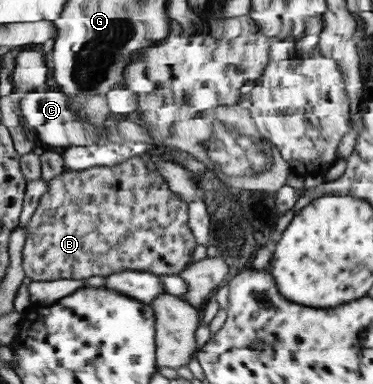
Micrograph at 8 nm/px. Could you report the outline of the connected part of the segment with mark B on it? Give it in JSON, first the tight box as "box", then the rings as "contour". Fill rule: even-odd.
{"box":[23,156,198,281],"contour":[[[135,156],[129,160],[123,161],[114,167],[96,166],[84,171],[66,170],[59,176],[52,178],[48,183],[48,189],[41,196],[27,227],[27,240],[24,246],[23,266],[26,275],[33,281],[54,281],[61,279],[81,280],[91,278],[91,276],[111,276],[124,270],[139,270],[141,272],[151,272],[157,276],[179,275],[191,262],[193,250],[198,241],[195,238],[194,231],[190,227],[190,204],[181,199],[164,177],[157,171],[152,171],[148,167],[148,162],[142,156]]]}

